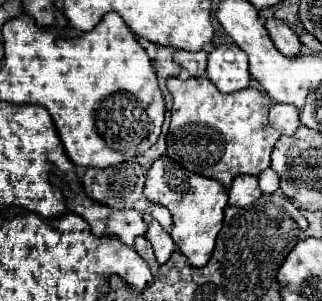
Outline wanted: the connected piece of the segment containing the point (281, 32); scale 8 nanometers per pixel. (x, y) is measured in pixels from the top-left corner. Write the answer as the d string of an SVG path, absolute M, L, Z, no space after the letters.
M268 18L266 20L266 30L274 42L274 46L286 54L286 56L296 56L300 52L300 42L298 42L298 36L294 34L294 30L286 24L286 22L280 22L278 18Z

